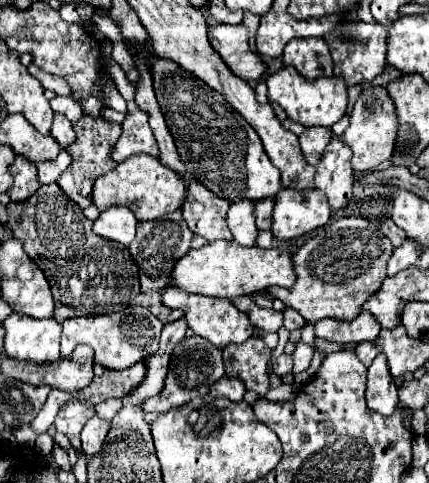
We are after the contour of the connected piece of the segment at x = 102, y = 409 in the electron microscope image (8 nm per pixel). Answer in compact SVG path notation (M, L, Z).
M108 398L106 402L96 404L96 414L100 418L104 418L104 420L112 420L118 414L120 408L122 408L122 400L120 398Z

